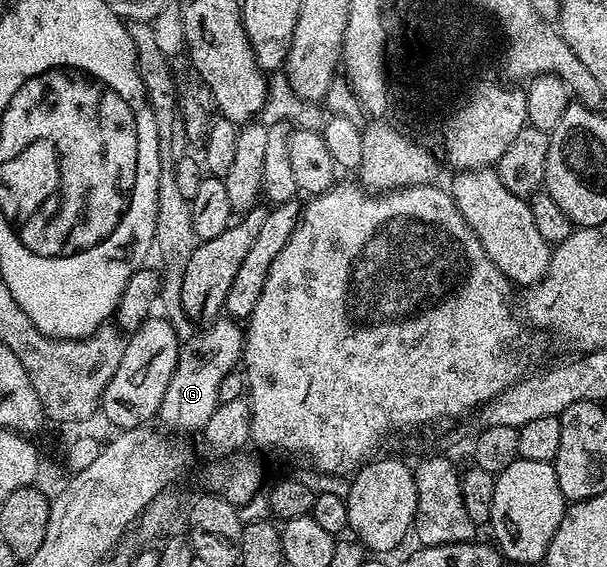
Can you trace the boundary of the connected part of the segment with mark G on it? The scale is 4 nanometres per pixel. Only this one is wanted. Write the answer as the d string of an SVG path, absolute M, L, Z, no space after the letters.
M219 317L203 331L206 331L203 335L195 333L181 344L172 381L168 381L168 389L164 393L164 401L157 414L157 418L162 419L163 428L201 432L208 417L212 417L220 402L218 397L220 381L224 381L224 377L228 377L239 366L244 331L235 320Z

